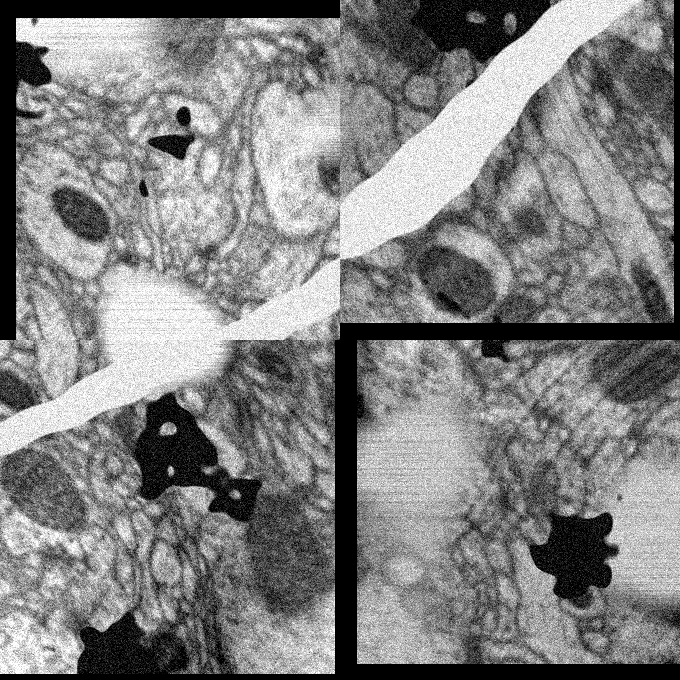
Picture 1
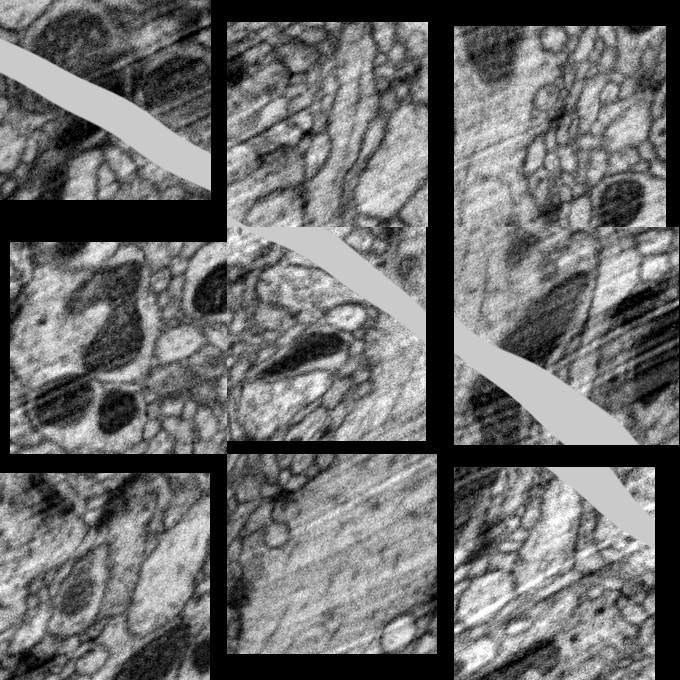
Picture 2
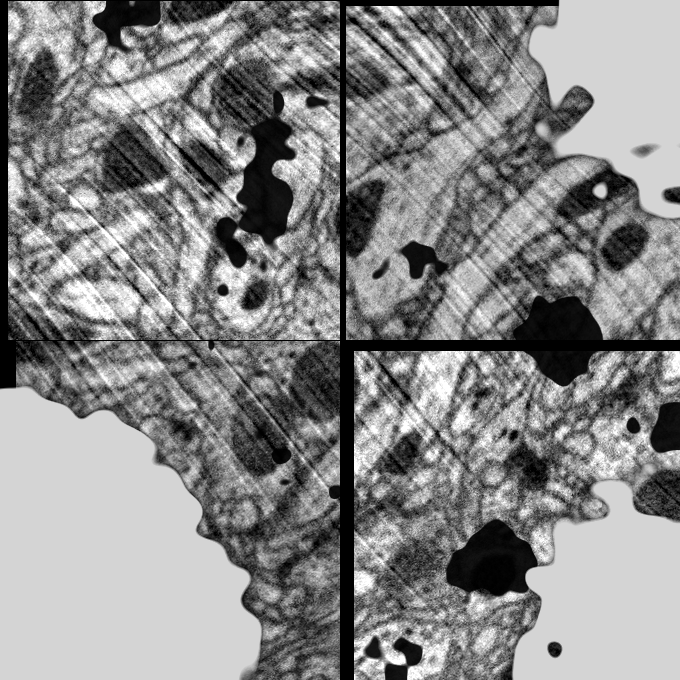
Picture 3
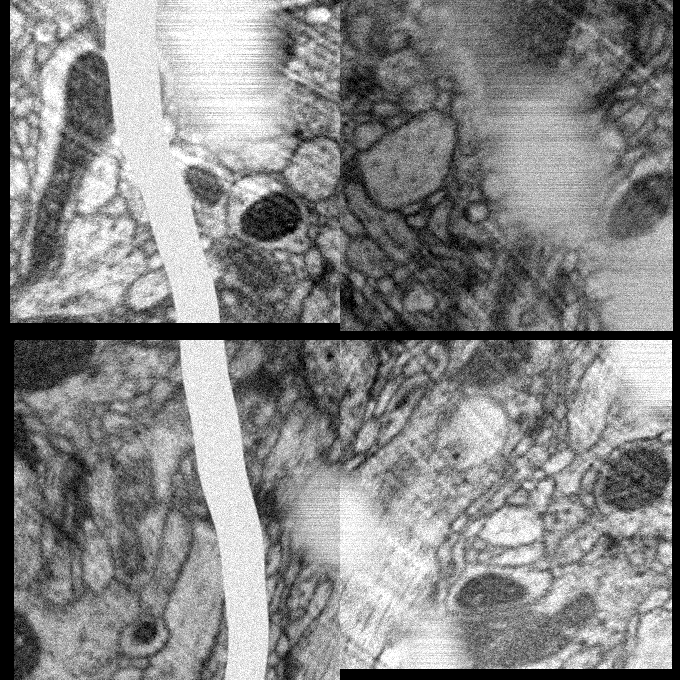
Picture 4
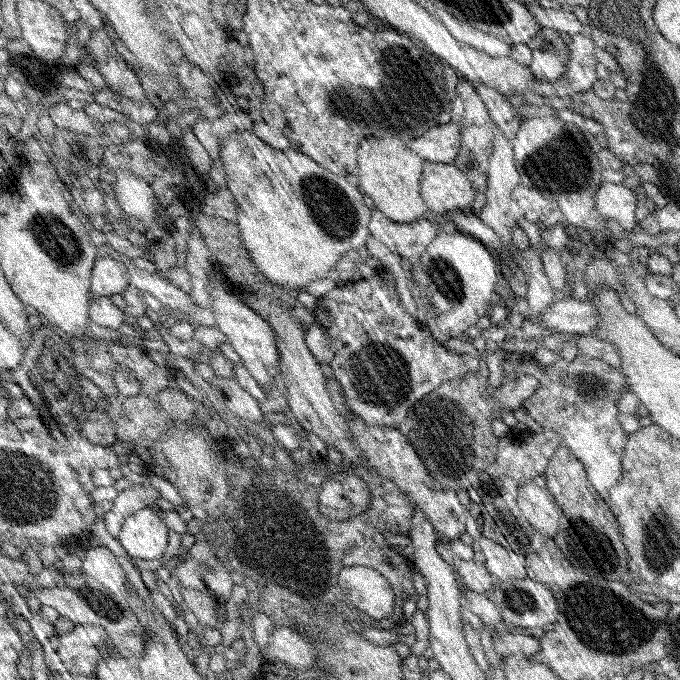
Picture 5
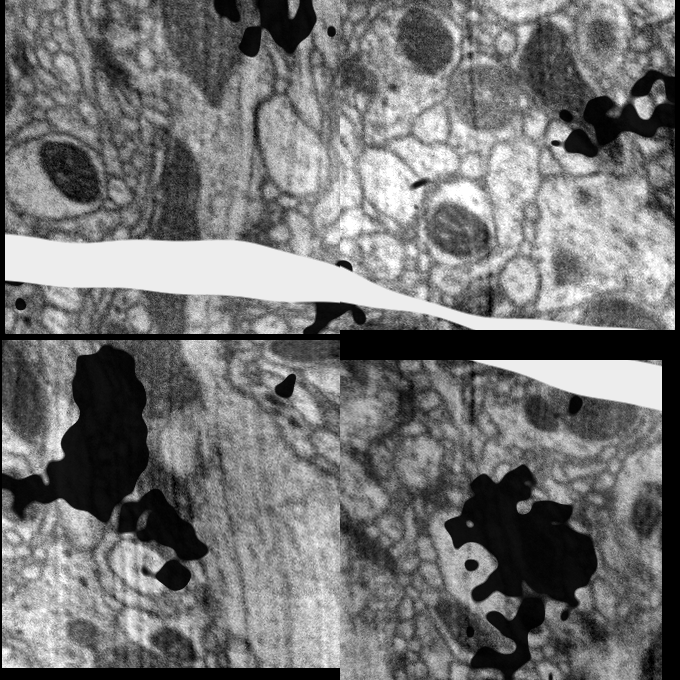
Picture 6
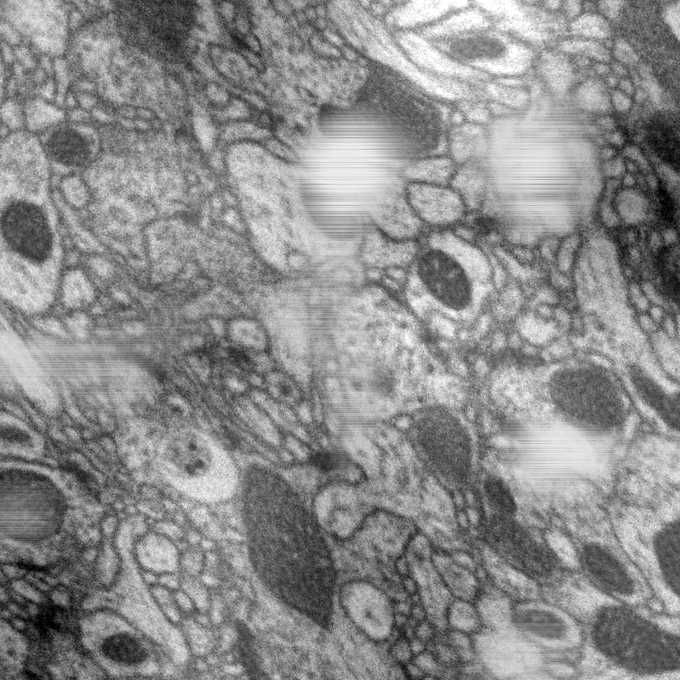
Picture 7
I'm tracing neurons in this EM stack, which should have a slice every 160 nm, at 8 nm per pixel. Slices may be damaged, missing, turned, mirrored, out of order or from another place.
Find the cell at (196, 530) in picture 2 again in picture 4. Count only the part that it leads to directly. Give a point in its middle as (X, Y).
(197, 614)

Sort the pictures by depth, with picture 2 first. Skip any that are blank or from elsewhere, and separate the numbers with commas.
2, 6, 4, 1, 7, 5, 3

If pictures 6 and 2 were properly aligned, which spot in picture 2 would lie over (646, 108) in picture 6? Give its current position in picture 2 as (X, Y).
(7, 146)

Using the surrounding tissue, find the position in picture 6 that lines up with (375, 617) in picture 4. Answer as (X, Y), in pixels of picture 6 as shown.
(290, 657)

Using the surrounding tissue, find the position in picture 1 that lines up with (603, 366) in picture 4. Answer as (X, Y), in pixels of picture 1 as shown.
(66, 340)

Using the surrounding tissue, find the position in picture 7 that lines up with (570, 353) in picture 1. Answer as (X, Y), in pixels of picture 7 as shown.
(524, 365)

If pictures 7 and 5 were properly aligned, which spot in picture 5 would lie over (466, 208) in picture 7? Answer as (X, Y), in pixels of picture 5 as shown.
(469, 193)

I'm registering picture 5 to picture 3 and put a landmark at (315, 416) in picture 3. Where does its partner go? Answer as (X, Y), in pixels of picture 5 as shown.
(386, 415)

